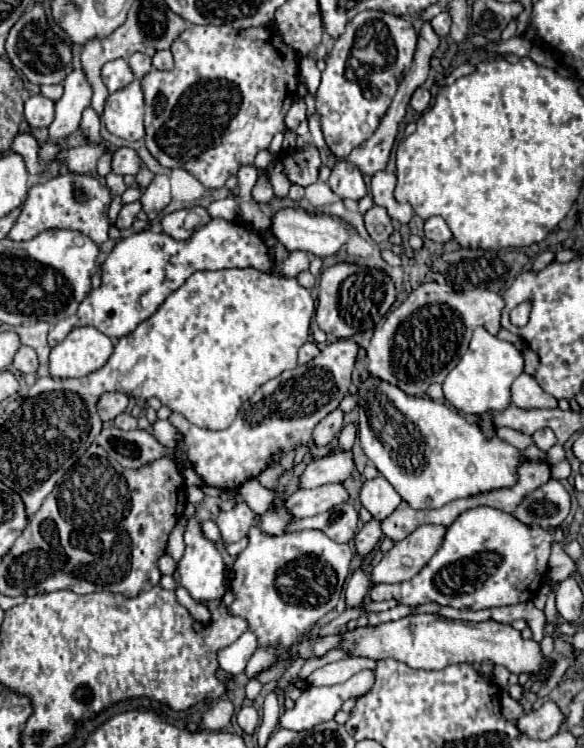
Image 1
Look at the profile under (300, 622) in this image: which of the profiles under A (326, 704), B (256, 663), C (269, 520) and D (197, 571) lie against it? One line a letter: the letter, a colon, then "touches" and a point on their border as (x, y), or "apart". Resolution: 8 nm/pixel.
A: apart
B: touches (273, 651)
C: touches (271, 534)
D: touches (227, 579)

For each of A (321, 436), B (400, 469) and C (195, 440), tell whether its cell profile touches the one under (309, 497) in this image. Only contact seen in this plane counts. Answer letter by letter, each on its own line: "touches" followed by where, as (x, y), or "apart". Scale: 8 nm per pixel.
A: apart
B: apart
C: apart

